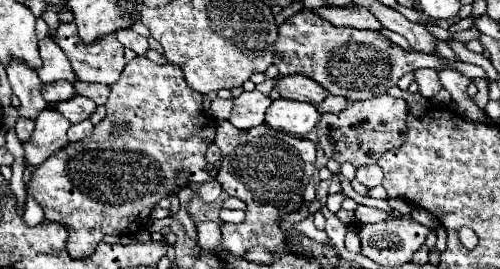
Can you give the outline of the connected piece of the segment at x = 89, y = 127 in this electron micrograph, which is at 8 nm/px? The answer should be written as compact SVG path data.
M85 120L81 124L73 124L69 128L69 142L79 142L79 140L91 136L91 132L93 132L93 122L91 120Z

